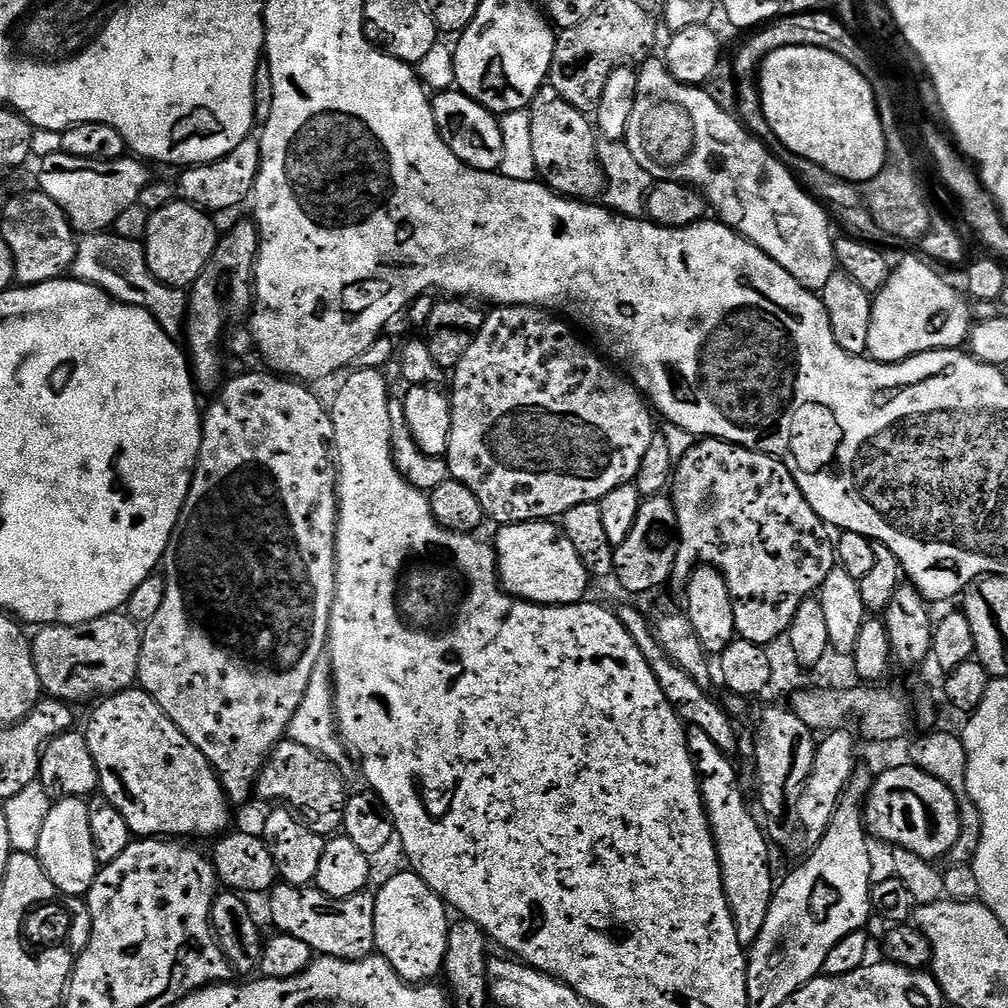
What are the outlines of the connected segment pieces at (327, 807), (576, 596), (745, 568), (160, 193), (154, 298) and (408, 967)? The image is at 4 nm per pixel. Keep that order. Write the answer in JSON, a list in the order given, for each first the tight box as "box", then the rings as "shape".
[{"box":[254,738,348,836],"shape":[[[285,738],[275,746],[268,757],[267,766],[261,769],[254,790],[257,797],[260,796],[264,800],[276,800],[272,802],[282,802],[284,798],[290,800],[293,809],[298,808],[305,813],[302,814],[315,833],[330,836],[337,833],[344,822],[348,789],[346,790],[341,772],[343,771],[337,765],[321,758],[317,752]]]},{"box":[494,520,589,604],"shape":[[[531,520],[521,524],[497,527],[494,549],[500,583],[509,595],[538,604],[578,604],[589,594],[588,567],[578,558],[574,542],[570,542],[559,523]]]},{"box":[670,438,838,646],"shape":[[[700,438],[695,441],[696,444],[684,457],[679,457],[672,473],[672,482],[670,485],[670,499],[674,510],[676,511],[676,535],[678,543],[676,546],[676,561],[672,571],[671,583],[680,586],[687,585],[688,577],[698,566],[711,566],[716,568],[726,578],[730,586],[730,594],[734,602],[734,622],[736,623],[737,637],[746,642],[754,642],[761,646],[772,646],[776,639],[783,637],[787,633],[788,627],[794,622],[794,614],[798,614],[798,606],[806,599],[815,597],[820,591],[822,582],[826,582],[826,574],[837,567],[838,557],[834,547],[833,537],[828,537],[830,533],[829,525],[825,524],[818,514],[806,502],[798,482],[790,474],[790,470],[780,460],[774,456],[768,456],[765,452],[751,452],[749,448],[740,448],[736,444],[728,444],[724,440],[714,440],[711,438]]]},{"box":[138,134,260,214],"shape":[[[253,134],[246,137],[240,145],[228,156],[221,160],[215,160],[209,164],[197,164],[183,169],[184,172],[176,180],[176,188],[168,180],[153,179],[142,190],[138,204],[148,214],[154,213],[162,206],[177,200],[186,204],[192,204],[209,214],[216,212],[228,212],[236,208],[240,203],[251,197],[252,189],[256,186],[258,170],[260,169],[260,137]]]},{"box":[70,231,188,338],"shape":[[[107,231],[85,235],[76,245],[76,257],[70,269],[77,280],[98,286],[123,304],[145,308],[155,318],[158,326],[174,338],[185,331],[188,315],[188,298],[183,291],[169,288],[156,280],[144,257],[144,245],[140,240],[127,240]]]},{"box":[374,870,450,984],"shape":[[[407,870],[408,872],[396,872],[380,889],[375,889],[374,895],[376,901],[374,902],[374,938],[376,939],[375,951],[379,955],[384,956],[390,962],[390,966],[394,966],[394,970],[400,977],[408,981],[409,984],[422,984],[425,982],[435,981],[441,975],[444,959],[446,958],[447,952],[447,936],[450,925],[449,909],[446,907],[446,901],[443,900],[439,892],[433,890],[432,885],[426,883],[423,876],[419,876],[415,870]]]}]

